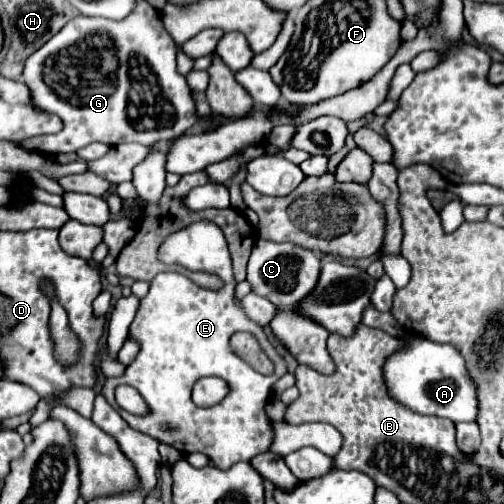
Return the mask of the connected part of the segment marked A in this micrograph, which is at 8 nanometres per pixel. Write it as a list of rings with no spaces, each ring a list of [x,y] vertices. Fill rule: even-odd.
[[[403,335],[406,349],[390,355],[383,366],[384,381],[390,397],[420,415],[450,419],[452,423],[476,421],[476,387],[470,381],[464,359],[456,347],[434,343],[426,337]]]

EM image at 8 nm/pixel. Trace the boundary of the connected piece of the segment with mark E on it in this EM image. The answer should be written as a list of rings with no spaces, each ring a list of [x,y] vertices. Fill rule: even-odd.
[[[224,241],[224,261],[220,261],[220,269],[216,269],[216,273],[212,271],[212,275],[220,277],[222,283],[224,283],[216,291],[200,287],[200,285],[192,283],[188,277],[184,277],[180,273],[158,273],[154,277],[154,281],[150,283],[150,291],[140,301],[140,309],[136,313],[136,319],[130,325],[130,335],[134,339],[138,339],[140,345],[142,345],[140,353],[132,361],[132,365],[128,365],[128,369],[126,369],[126,373],[122,377],[114,377],[114,379],[106,381],[106,385],[102,389],[102,395],[106,397],[106,401],[116,411],[120,411],[122,419],[132,429],[142,431],[142,433],[146,433],[150,437],[156,437],[160,443],[172,445],[172,447],[176,447],[184,455],[200,451],[200,453],[208,455],[214,461],[216,467],[228,469],[228,467],[232,467],[238,461],[250,461],[252,457],[268,451],[268,447],[272,443],[272,429],[270,429],[270,421],[268,421],[268,417],[264,413],[264,405],[270,399],[272,385],[286,373],[286,363],[274,351],[274,347],[268,341],[268,337],[264,335],[262,327],[256,325],[254,321],[250,321],[242,313],[242,309],[238,307],[238,301],[234,299],[234,285],[236,285],[236,281],[232,277],[232,261],[230,261],[230,253],[226,249],[226,241]],[[236,331],[248,331],[248,333],[252,333],[258,339],[262,351],[274,363],[274,373],[272,375],[262,375],[262,373],[254,371],[248,363],[244,363],[238,355],[234,355],[234,351],[230,349],[230,337]],[[208,375],[222,377],[222,379],[226,379],[230,383],[230,393],[221,402],[221,410],[218,410],[218,405],[202,409],[202,407],[196,407],[194,401],[192,401],[192,387],[194,387],[194,383],[200,377],[208,377]],[[120,383],[126,383],[126,385],[132,385],[134,389],[138,389],[138,393],[150,405],[152,413],[146,415],[146,417],[138,417],[138,415],[132,415],[128,411],[120,409],[116,399],[114,399],[114,391],[116,391],[116,387]]]

